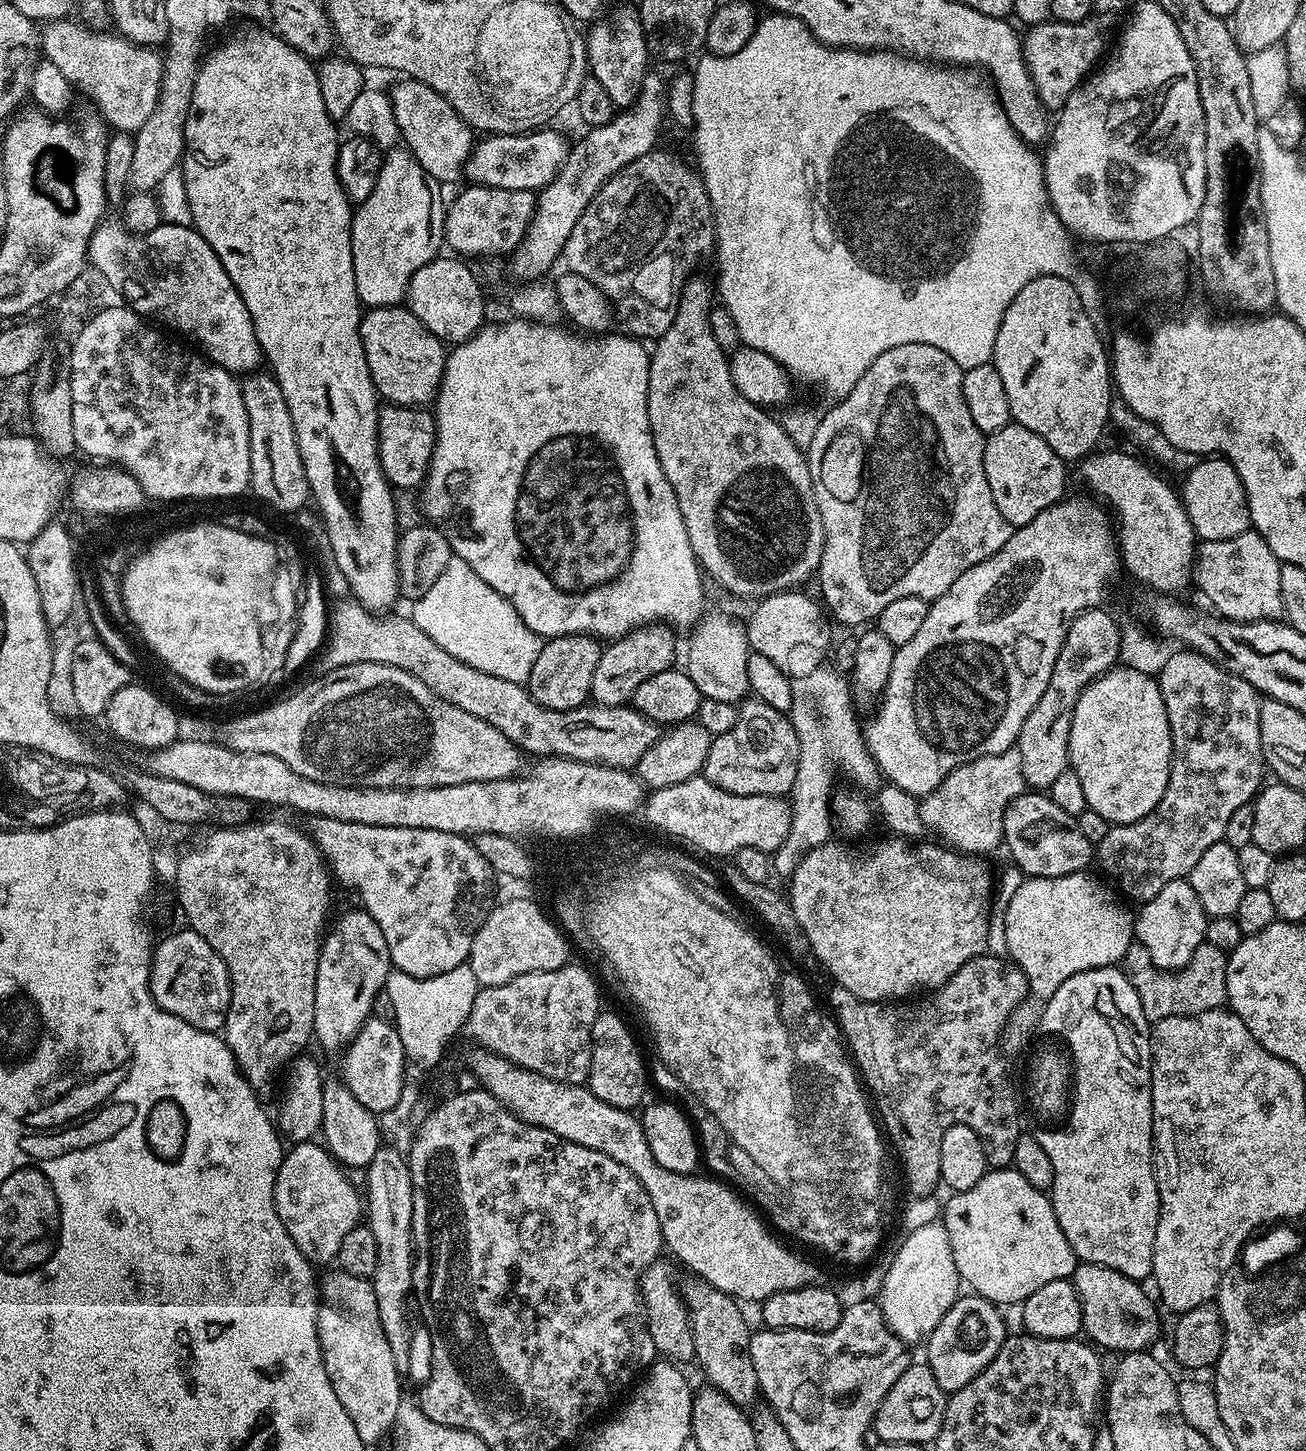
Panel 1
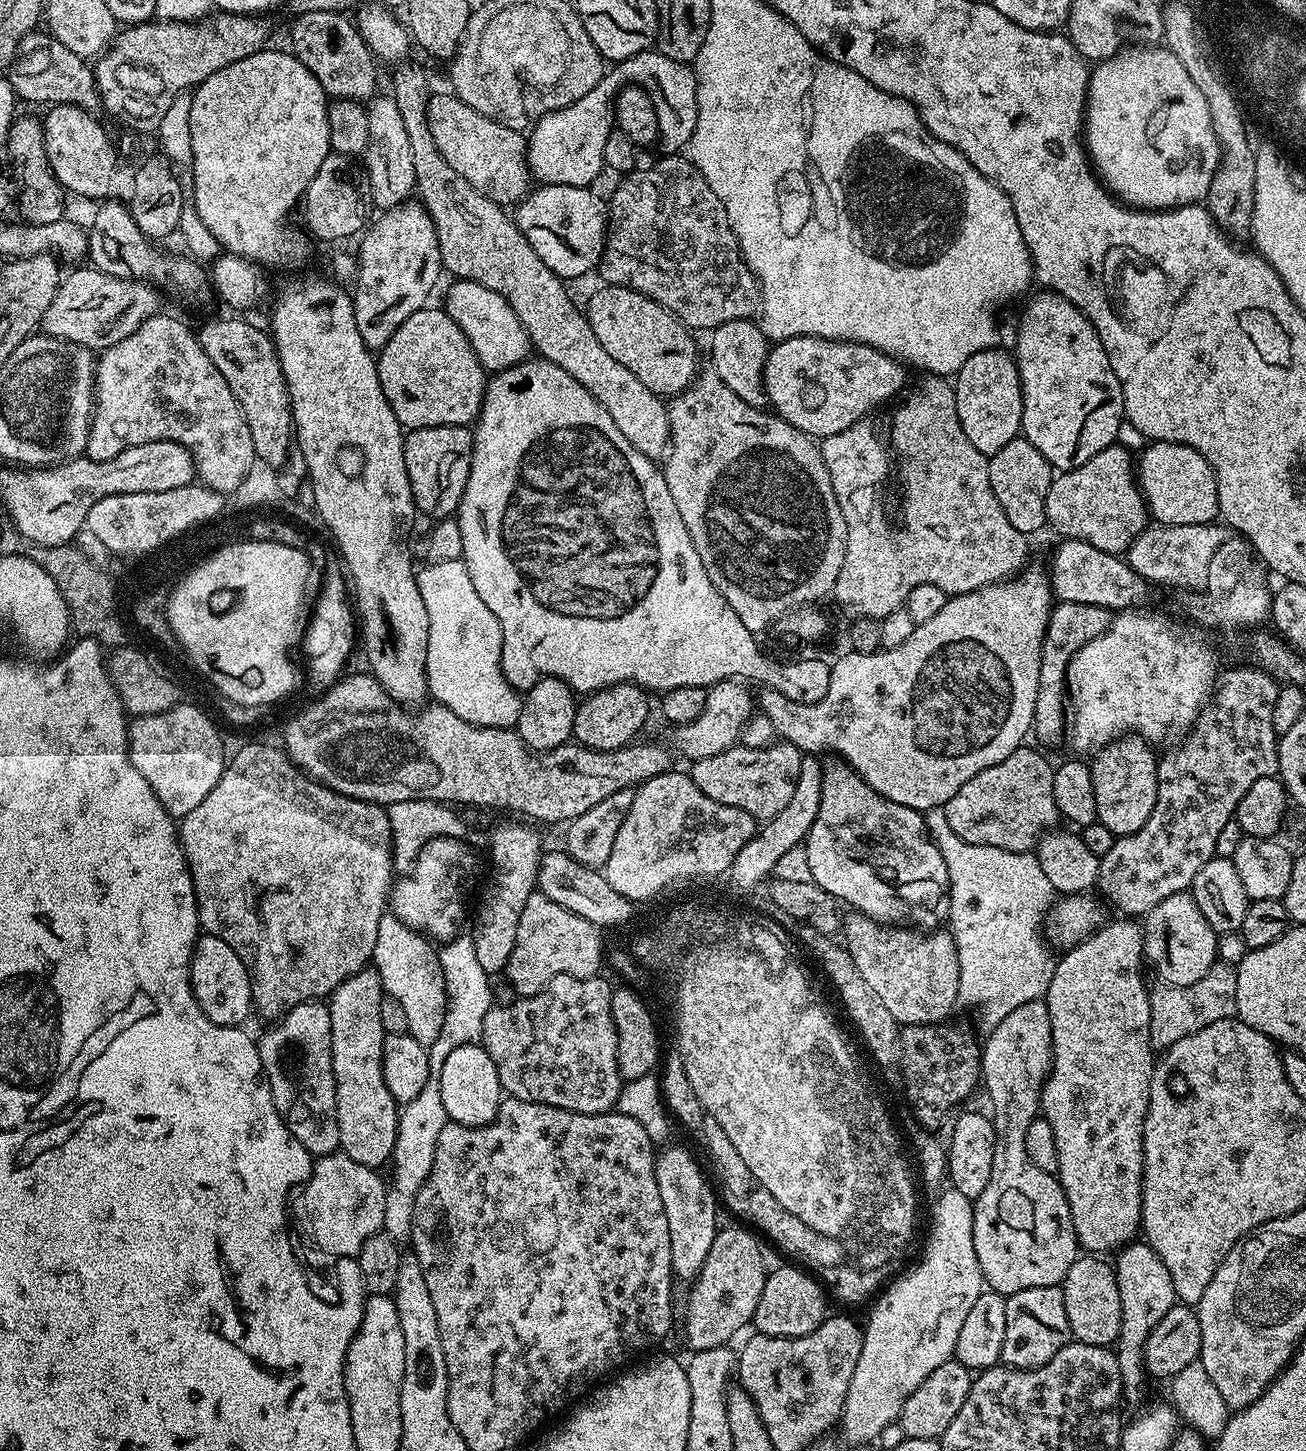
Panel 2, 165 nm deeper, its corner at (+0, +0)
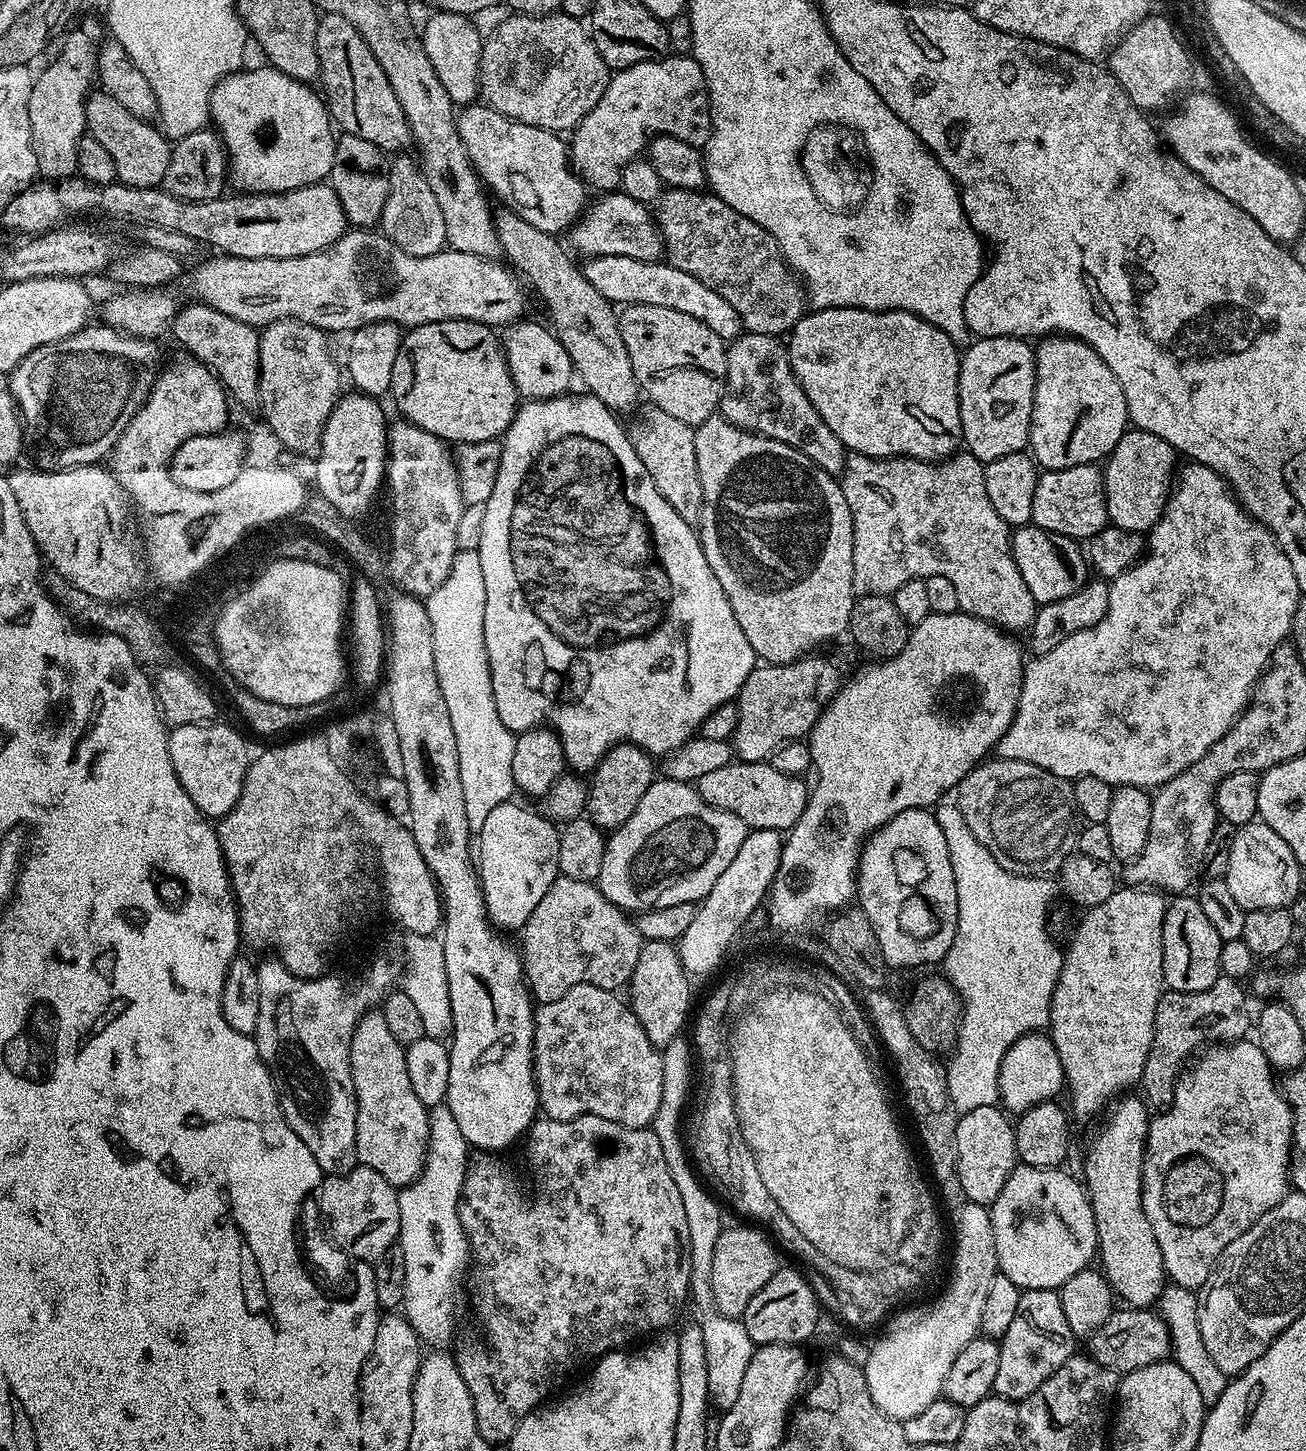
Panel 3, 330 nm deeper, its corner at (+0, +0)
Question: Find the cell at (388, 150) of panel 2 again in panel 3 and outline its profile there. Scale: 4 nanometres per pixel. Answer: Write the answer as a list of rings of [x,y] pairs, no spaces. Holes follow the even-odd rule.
[[[400,154],[396,160],[387,165],[388,197],[386,206],[380,215],[379,227],[382,234],[394,246],[406,250],[411,256],[433,256],[445,251],[446,222],[442,222],[442,209],[434,198],[434,190],[430,190],[430,182],[426,182],[419,163],[408,154]]]

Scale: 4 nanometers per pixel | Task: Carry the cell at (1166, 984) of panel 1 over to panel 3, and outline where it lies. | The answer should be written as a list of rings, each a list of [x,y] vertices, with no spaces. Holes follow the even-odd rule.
[[[1220,975],[1214,986],[1210,986],[1210,990],[1168,990],[1161,996],[1154,1018],[1154,1042],[1150,1046],[1150,1054],[1146,1058],[1144,1073],[1139,1082],[1139,1087],[1144,1088],[1143,1095],[1147,1103],[1153,1109],[1164,1110],[1171,1104],[1176,1081],[1180,1079],[1182,1069],[1189,1063],[1188,1055],[1196,1047],[1199,1049],[1209,1042],[1243,1040],[1249,1035],[1250,1016],[1248,1020],[1248,1000],[1244,997],[1244,988],[1241,981]]]

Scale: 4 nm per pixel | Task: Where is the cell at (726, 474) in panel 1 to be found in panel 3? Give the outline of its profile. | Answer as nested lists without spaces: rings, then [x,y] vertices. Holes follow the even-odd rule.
[[[719,414],[710,417],[706,422],[695,425],[695,430],[694,454],[698,458],[698,478],[702,480],[702,498],[704,499],[698,525],[698,535],[702,550],[706,554],[706,562],[710,566],[710,570],[714,570],[714,578],[718,578],[718,583],[722,585],[722,590],[730,602],[730,610],[734,610],[734,618],[738,618],[738,626],[742,626],[742,634],[746,634],[746,642],[750,642],[750,646],[756,651],[757,657],[766,664],[794,664],[797,660],[804,659],[813,650],[819,649],[816,648],[819,644],[824,644],[827,640],[832,640],[835,636],[845,635],[848,632],[852,607],[855,606],[858,599],[854,590],[854,530],[852,529],[852,515],[850,514],[850,506],[846,506],[846,498],[844,497],[844,491],[840,488],[840,481],[833,473],[822,470],[817,464],[810,462],[810,458],[806,458],[806,454],[794,450],[794,446],[786,446],[786,442],[778,442],[774,438],[760,436],[757,432],[748,432],[744,428],[739,428],[736,424],[731,424],[730,421]]]

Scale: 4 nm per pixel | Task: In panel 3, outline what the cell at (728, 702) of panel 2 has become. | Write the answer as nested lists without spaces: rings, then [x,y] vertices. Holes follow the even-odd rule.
[[[809,654],[802,660],[797,660],[794,664],[766,664],[761,663],[759,666],[753,668],[752,672],[746,678],[746,682],[740,687],[740,694],[736,697],[734,703],[738,710],[738,726],[736,733],[731,738],[731,746],[733,753],[745,764],[758,764],[761,762],[771,761],[772,755],[775,754],[783,744],[788,744],[792,740],[804,740],[808,733],[811,732],[812,727],[816,725],[817,718],[820,717],[822,709],[835,698],[837,692],[840,690],[841,684],[846,679],[846,671],[844,672],[844,664],[836,656],[816,656],[820,654]]]

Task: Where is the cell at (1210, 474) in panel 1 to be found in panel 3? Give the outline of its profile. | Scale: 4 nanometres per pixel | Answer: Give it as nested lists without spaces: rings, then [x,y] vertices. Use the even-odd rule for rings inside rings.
[[[1134,428],[1125,432],[1103,467],[1107,514],[1111,525],[1125,532],[1146,534],[1164,515],[1174,486],[1178,454],[1162,438]]]

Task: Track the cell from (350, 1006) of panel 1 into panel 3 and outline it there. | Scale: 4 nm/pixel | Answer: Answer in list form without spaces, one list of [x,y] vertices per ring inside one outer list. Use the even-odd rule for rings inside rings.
[[[383,1011],[367,1012],[358,1022],[350,1042],[348,1061],[352,1067],[354,1094],[358,1102],[357,1161],[365,1168],[378,1170],[378,1174],[382,1174],[382,1178],[386,1178],[386,1182],[390,1182],[393,1188],[406,1188],[418,1179],[424,1168],[424,1159],[428,1157],[429,1109],[418,1102],[418,1094],[414,1094],[414,1086],[410,1086],[410,1074],[406,1074],[405,1045],[398,1043],[394,1034],[390,1034]]]

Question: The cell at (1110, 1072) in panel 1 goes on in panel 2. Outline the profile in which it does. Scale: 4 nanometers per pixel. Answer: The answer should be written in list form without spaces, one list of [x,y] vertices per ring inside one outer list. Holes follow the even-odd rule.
[[[1132,918],[1109,919],[1102,927],[1081,943],[1067,949],[1064,957],[1056,960],[1056,969],[1050,978],[1050,986],[1046,993],[1046,1003],[1052,1027],[1052,1067],[1044,1088],[1040,1092],[1040,1112],[1043,1119],[1050,1122],[1054,1129],[1054,1146],[1058,1146],[1058,1179],[1066,1194],[1066,1202],[1070,1206],[1070,1218],[1074,1222],[1074,1234],[1077,1245],[1088,1254],[1115,1253],[1127,1244],[1133,1243],[1141,1231],[1140,1211],[1142,1210],[1142,1194],[1144,1193],[1144,1123],[1150,1102],[1150,1086],[1154,1067],[1154,1049],[1150,1042],[1150,1002],[1149,985],[1144,985],[1140,977],[1140,963],[1145,963],[1144,933],[1141,925]]]

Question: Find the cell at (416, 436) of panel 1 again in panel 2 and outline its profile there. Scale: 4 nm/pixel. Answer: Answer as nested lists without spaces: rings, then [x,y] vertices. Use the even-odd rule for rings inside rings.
[[[462,424],[414,428],[405,435],[406,474],[412,487],[412,502],[417,513],[432,516],[433,521],[452,518],[462,502],[472,465],[471,427]]]

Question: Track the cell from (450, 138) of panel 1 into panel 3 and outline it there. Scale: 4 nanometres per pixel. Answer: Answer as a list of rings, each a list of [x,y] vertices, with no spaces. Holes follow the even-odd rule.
[[[473,102],[461,107],[456,117],[456,129],[477,176],[490,189],[491,195],[496,195],[500,199],[499,203],[518,214],[518,218],[526,218],[530,226],[543,232],[560,234],[573,227],[585,215],[584,203],[590,195],[589,189],[572,168],[569,145],[565,141],[563,144],[557,133],[509,120],[484,102]]]

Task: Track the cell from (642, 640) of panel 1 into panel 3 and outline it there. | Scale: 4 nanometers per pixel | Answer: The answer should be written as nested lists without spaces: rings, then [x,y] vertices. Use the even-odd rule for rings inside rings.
[[[627,742],[618,744],[600,759],[600,764],[591,773],[590,783],[587,785],[588,798],[586,801],[586,812],[597,828],[612,832],[638,810],[638,802],[642,802],[642,794],[650,790],[654,773],[652,773],[653,757],[641,748]]]

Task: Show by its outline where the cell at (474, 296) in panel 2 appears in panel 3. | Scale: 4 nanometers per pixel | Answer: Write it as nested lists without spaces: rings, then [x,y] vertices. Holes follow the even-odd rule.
[[[521,318],[507,325],[502,332],[502,347],[517,397],[529,400],[553,400],[555,396],[565,395],[574,384],[574,369],[566,346],[551,327],[534,324],[529,318]]]

